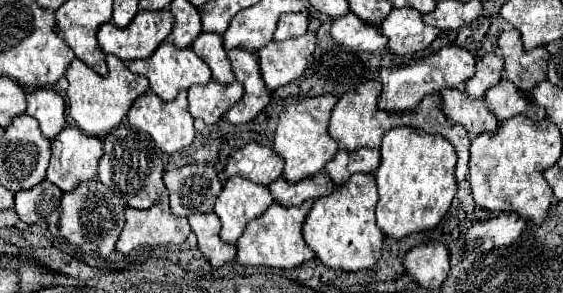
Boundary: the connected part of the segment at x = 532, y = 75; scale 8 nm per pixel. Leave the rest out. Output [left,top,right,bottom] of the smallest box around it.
[499,28,547,92]

